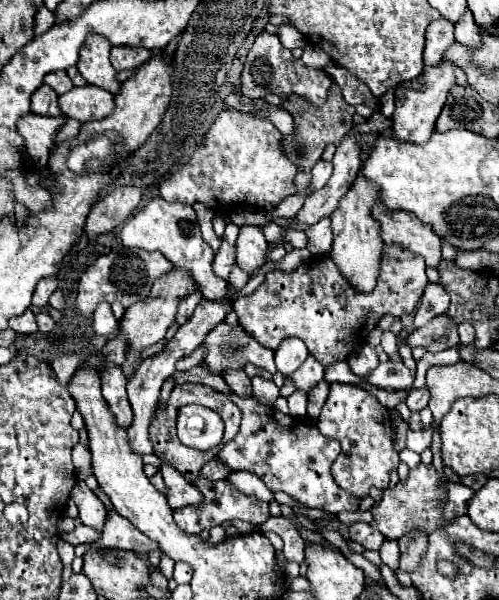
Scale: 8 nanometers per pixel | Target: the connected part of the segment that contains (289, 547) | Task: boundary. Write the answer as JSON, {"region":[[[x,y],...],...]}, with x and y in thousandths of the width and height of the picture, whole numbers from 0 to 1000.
{"region":[[[569,860],[537,863],[521,880],[553,887],[569,900],[565,920],[573,923],[577,933],[593,933],[593,937],[609,933],[609,897],[601,893],[597,880],[581,867],[573,867]]]}

